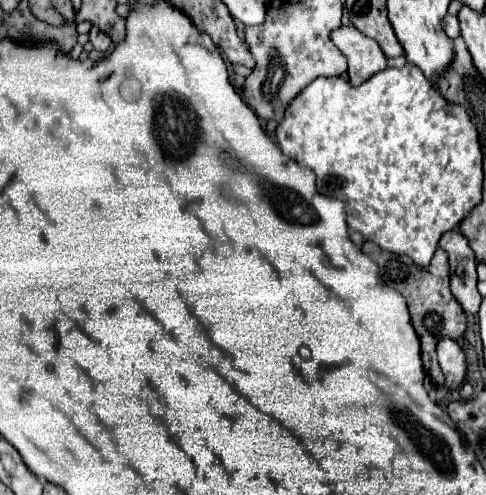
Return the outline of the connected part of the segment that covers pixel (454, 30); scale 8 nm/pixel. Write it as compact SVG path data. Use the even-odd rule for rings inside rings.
M446 15L446 17L442 19L442 29L446 31L446 35L448 35L450 39L456 39L456 37L460 35L460 29L458 29L458 19L456 19L454 15Z

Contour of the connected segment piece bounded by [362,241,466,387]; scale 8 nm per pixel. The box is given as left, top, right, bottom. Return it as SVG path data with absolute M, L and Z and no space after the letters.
M366 241L362 245L362 251L368 253L378 263L382 281L388 287L394 287L396 291L400 291L406 297L406 303L408 303L408 309L410 309L410 315L412 315L412 325L414 325L414 329L420 337L420 343L422 343L424 369L432 377L434 385L442 387L444 385L444 375L442 375L442 369L440 369L438 359L436 359L436 343L444 337L458 339L466 331L464 309L454 299L454 295L450 291L450 285L448 285L448 255L442 249L436 249L436 253L432 257L432 263L428 267L418 267L416 263L412 263L410 257L382 251L372 241Z

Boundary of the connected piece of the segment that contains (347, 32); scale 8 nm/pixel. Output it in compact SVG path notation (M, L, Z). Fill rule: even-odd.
M348 25L336 29L332 41L348 59L348 77L352 85L360 85L374 73L386 69L386 57L380 45L374 39L364 37L356 27Z

